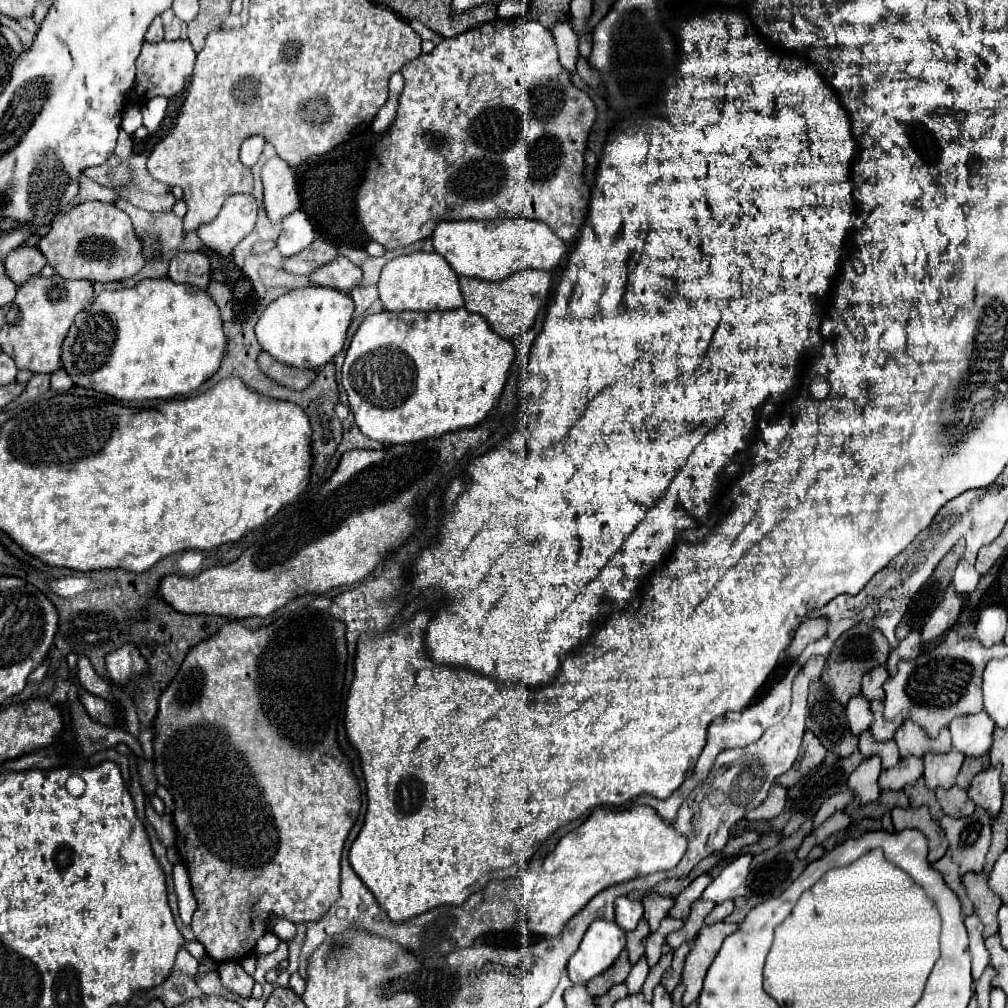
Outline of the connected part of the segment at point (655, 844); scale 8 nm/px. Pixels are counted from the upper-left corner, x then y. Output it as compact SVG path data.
M637 805L629 809L595 809L585 823L567 833L545 857L531 907L525 911L523 918L519 917L519 926L542 937L555 937L599 891L641 875L673 869L681 861L685 849L687 839L669 823L661 821L651 807Z

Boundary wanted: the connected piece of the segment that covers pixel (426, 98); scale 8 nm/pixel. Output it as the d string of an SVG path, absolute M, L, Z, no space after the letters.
M527 17L495 19L475 29L469 29L457 37L443 39L441 43L435 45L435 49L429 55L419 55L417 59L403 65L401 73L405 77L405 87L399 97L397 117L391 123L391 127L375 141L369 155L369 167L367 167L365 179L355 195L357 219L373 241L381 243L385 249L395 249L395 247L405 247L419 239L431 237L435 225L441 223L443 219L495 219L495 217L539 219L547 223L551 231L563 241L567 243L573 241L575 233L579 233L585 221L585 211L587 211L585 207L589 203L589 187L583 183L583 167L585 167L583 155L585 155L589 129L595 121L595 105L585 91L573 85L569 71L561 67L555 39L549 33L549 29L543 29L539 21L533 21Z

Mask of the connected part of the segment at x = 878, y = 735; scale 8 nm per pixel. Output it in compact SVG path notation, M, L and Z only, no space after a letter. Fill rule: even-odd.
M871 701L871 711L873 711L873 723L871 723L871 733L877 741L887 741L893 739L895 731L903 723L903 717L895 717L891 721L883 719L883 701Z

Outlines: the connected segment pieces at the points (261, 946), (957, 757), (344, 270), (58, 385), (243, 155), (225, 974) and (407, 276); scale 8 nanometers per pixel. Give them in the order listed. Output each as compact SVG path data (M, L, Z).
M267 931L267 933L257 941L255 951L257 951L259 955L267 955L267 953L273 953L273 951L277 949L277 945L279 945L279 937L277 937L275 933Z
M927 753L925 759L925 785L929 789L945 787L949 789L955 783L955 777L963 765L963 755L961 753Z
M337 257L335 261L315 269L313 273L307 275L313 285L323 285L323 287L333 287L339 291L351 291L355 285L361 281L361 269L353 265L345 257Z
M59 369L51 375L51 389L59 391L59 389L71 389L71 387L73 387L73 381L69 379L69 375L63 369Z
M255 135L255 137L245 139L243 145L241 145L241 151L239 151L241 163L251 169L251 167L257 163L257 159L259 159L259 155L261 155L261 151L263 151L263 145L265 145L265 139L263 139L263 137L257 137L257 135Z
M223 963L219 975L227 989L231 989L243 997L251 997L251 989L253 989L255 981L251 975L247 975L243 971L243 967L239 963Z
M417 251L411 255L401 255L391 261L381 271L377 283L379 297L387 311L445 311L463 307L463 295L459 291L459 277L451 265L439 253Z

